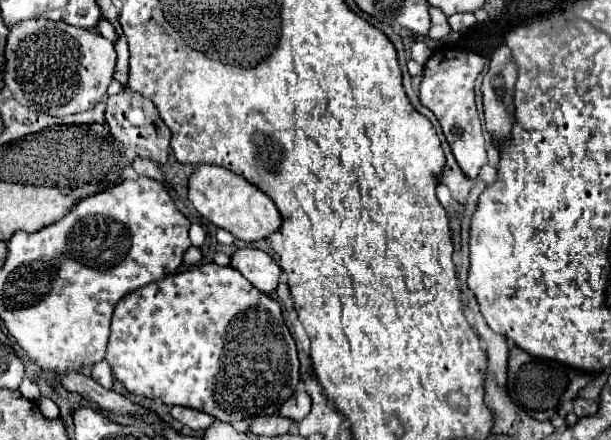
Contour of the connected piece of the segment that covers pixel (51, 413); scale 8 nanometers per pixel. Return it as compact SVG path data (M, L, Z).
M41 397L41 399L37 401L37 405L39 405L43 417L47 417L47 419L59 419L59 407L57 407L51 399Z

